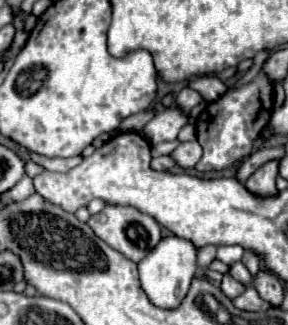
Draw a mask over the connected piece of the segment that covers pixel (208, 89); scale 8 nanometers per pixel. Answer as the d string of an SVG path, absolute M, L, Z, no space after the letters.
M200 77L200 79L192 79L190 87L196 89L202 99L206 103L212 103L216 99L220 99L226 93L226 85L218 79L218 77Z

